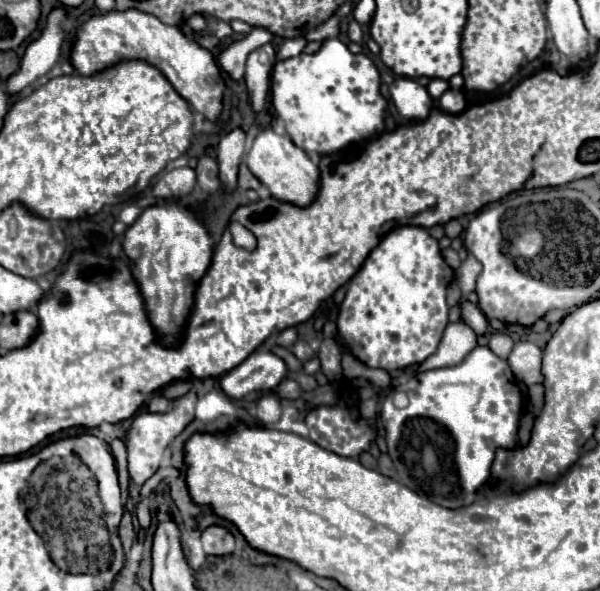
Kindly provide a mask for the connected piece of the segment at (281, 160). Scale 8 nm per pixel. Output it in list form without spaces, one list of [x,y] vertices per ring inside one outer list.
[[[262,129],[254,137],[252,149],[246,155],[246,165],[254,173],[254,177],[268,187],[274,199],[288,201],[292,205],[310,205],[320,189],[320,169],[318,165],[300,149],[296,147],[288,135],[278,135],[272,129]]]

